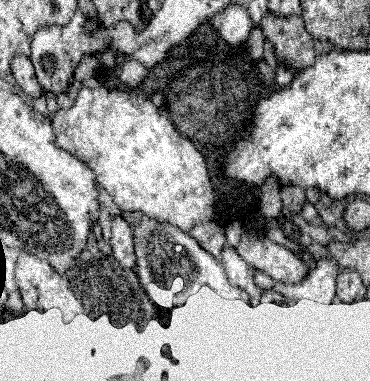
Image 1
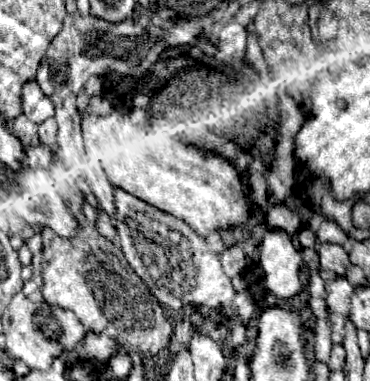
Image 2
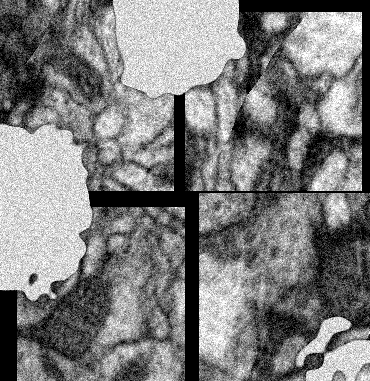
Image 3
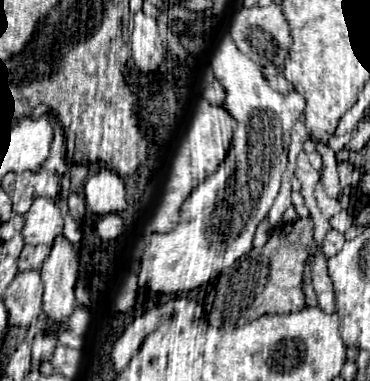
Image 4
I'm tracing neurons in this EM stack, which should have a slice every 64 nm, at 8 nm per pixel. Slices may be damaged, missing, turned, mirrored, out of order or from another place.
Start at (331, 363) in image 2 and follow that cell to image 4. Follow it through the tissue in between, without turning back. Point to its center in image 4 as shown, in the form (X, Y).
(69, 361)

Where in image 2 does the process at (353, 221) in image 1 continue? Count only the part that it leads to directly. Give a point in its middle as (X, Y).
(364, 215)

